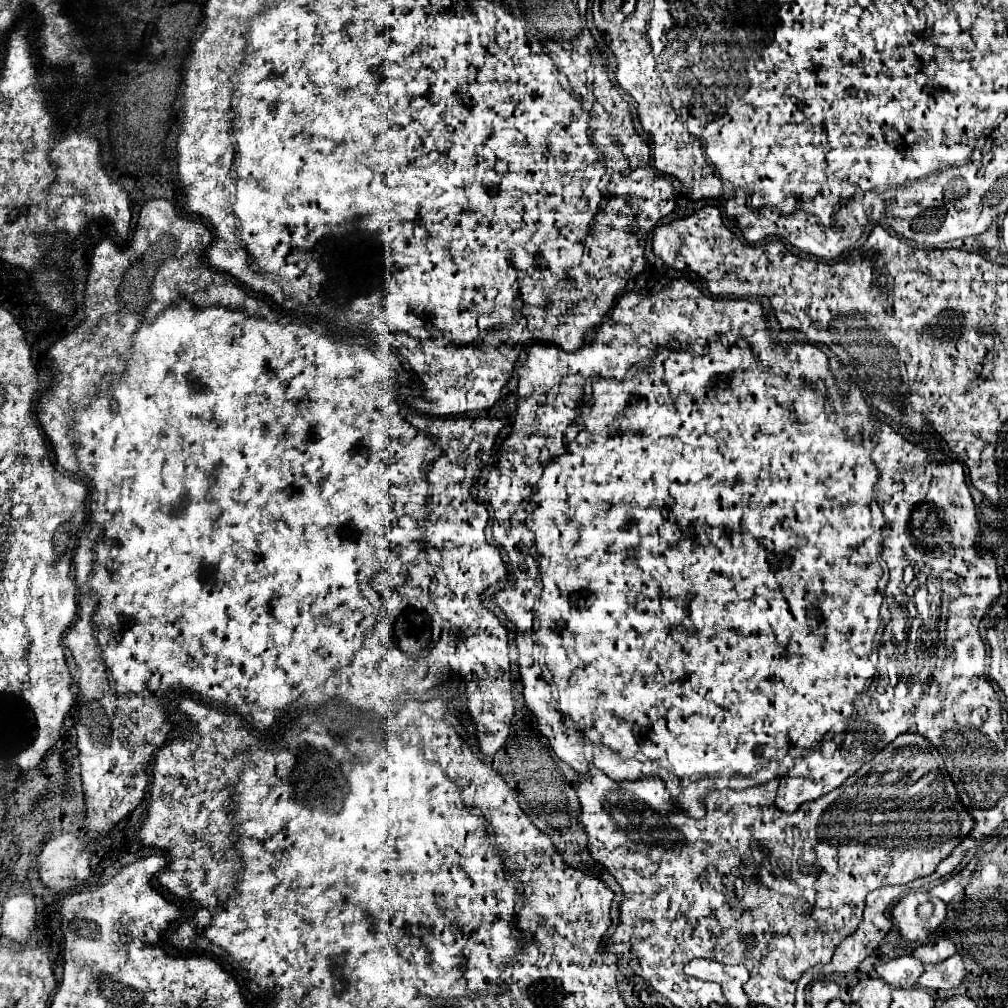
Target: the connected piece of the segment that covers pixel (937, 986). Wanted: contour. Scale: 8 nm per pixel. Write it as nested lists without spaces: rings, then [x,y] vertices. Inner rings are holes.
[[[953,954],[945,962],[925,964],[925,972],[919,978],[921,988],[929,990],[953,990],[965,980],[965,968],[959,954]]]

